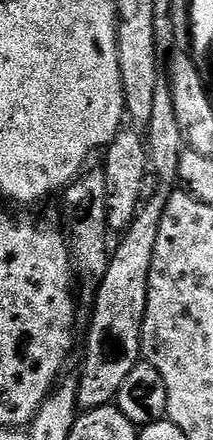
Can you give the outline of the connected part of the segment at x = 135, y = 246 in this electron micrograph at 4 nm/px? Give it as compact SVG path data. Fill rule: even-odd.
M160 84L157 88L147 122L150 170L153 177L154 174L158 177L159 186L154 195L151 198L149 195L139 206L138 215L121 235L122 243L113 247L108 272L104 272L104 280L93 295L94 315L90 318L90 335L86 338L86 359L82 362L82 374L77 375L78 408L82 412L111 405L117 399L120 384L124 384L128 372L132 372L142 358L142 321L152 256L156 252L156 235L160 233L160 220L164 220L164 208L168 208L171 193L179 185L178 169L184 149L172 94L165 85Z

